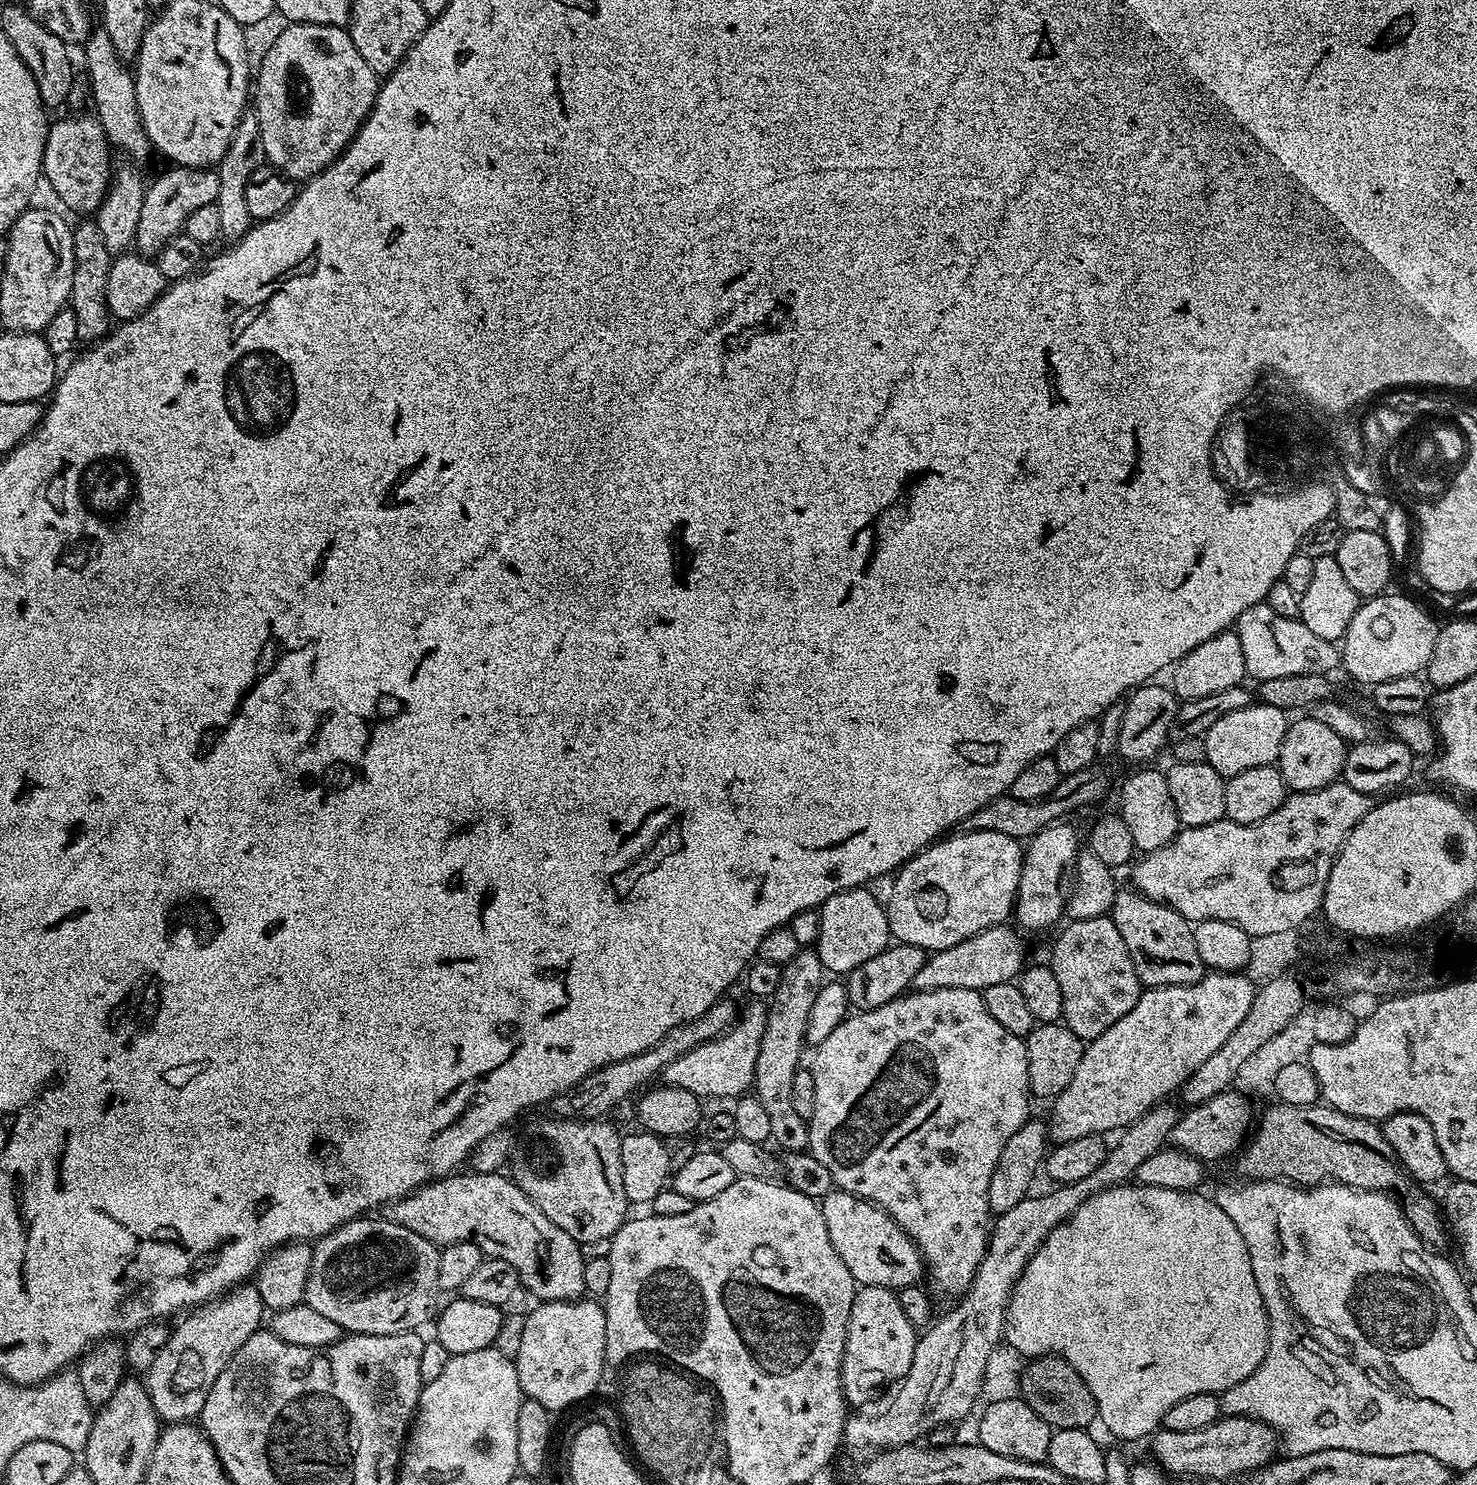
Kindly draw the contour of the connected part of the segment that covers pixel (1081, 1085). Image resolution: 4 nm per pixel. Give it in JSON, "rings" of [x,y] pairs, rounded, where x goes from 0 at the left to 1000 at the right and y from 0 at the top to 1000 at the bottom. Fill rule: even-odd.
{"rings":[[[819,654],[810,663],[793,663],[789,665],[777,665],[773,667],[770,675],[765,683],[760,683],[749,696],[736,701],[733,715],[724,726],[724,731],[712,741],[712,749],[708,752],[710,764],[715,770],[727,769],[727,766],[744,765],[760,761],[771,754],[775,749],[783,745],[791,737],[796,736],[799,731],[822,710],[838,694],[838,688],[846,683],[846,677],[850,671],[851,663],[842,658],[842,654]]]}

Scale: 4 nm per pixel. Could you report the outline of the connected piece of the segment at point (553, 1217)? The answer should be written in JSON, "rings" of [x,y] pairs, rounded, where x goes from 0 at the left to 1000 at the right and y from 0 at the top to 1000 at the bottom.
{"rings":[[[373,753],[374,754],[366,754],[360,760],[360,784],[352,784],[348,790],[349,798],[352,799],[356,804],[356,807],[359,807],[359,809],[362,809],[362,812],[364,812],[364,815],[367,815],[367,818],[370,818],[370,820],[372,820],[372,823],[375,823],[375,826],[378,826],[378,828],[383,828],[383,831],[386,831],[386,834],[389,834],[390,837],[395,839],[396,838],[401,838],[406,835],[414,835],[415,831],[422,825],[425,819],[425,807],[424,807],[424,801],[421,801],[421,774],[420,769],[420,763],[417,763],[417,760],[414,757],[411,757],[409,753]]]}

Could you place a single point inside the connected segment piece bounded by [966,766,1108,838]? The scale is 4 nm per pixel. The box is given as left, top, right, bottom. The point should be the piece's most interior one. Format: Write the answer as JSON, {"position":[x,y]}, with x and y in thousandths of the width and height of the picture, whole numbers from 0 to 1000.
{"position":[691,551]}

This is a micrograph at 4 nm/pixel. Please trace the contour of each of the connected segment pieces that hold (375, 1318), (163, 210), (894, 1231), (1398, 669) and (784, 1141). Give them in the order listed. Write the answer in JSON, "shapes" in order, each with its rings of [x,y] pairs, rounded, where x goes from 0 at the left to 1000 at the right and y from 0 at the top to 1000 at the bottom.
{"shapes":[[[[244,820],[238,822],[232,826],[229,826],[223,831],[217,832],[216,835],[211,838],[211,849],[210,850],[210,858],[207,861],[207,869],[206,869],[206,877],[210,879],[210,882],[215,882],[220,888],[223,888],[223,890],[229,890],[231,896],[236,898],[243,898],[250,900],[251,898],[272,898],[273,897],[281,897],[286,895],[286,892],[293,888],[296,883],[297,877],[295,875],[299,873],[297,866],[297,847],[298,840],[292,838],[286,831],[275,828],[275,826],[269,826],[264,820],[260,822],[249,822],[252,820]]],[[[116,112],[114,114],[114,116],[110,116],[104,124],[102,122],[98,126],[96,133],[96,147],[93,147],[91,167],[93,170],[100,174],[105,173],[106,170],[110,168],[110,166],[112,166],[112,163],[115,163],[115,160],[124,157],[125,149],[129,147],[129,144],[131,144],[131,141],[134,141],[134,139],[145,137],[148,133],[148,117],[144,114],[123,113],[121,112]]],[[[564,801],[557,806],[555,812],[557,820],[559,820],[559,831],[562,831],[565,842],[573,850],[573,855],[575,855],[580,865],[609,869],[621,864],[622,859],[626,859],[627,852],[620,837],[594,811],[575,803]]],[[[935,400],[934,401],[930,401],[928,403],[924,403],[920,411],[917,413],[917,416],[914,416],[914,422],[911,424],[910,430],[909,432],[909,450],[909,452],[913,452],[917,457],[921,461],[924,461],[924,462],[928,462],[932,461],[933,459],[941,459],[941,457],[949,457],[950,455],[958,455],[959,454],[963,453],[967,449],[968,446],[968,440],[971,438],[971,432],[972,432],[972,427],[974,425],[973,418],[970,418],[970,415],[963,409],[961,407],[958,407],[953,401],[940,401],[940,400]]],[[[547,637],[529,650],[529,660],[527,667],[519,674],[517,685],[516,704],[513,707],[510,737],[519,747],[521,756],[521,764],[525,770],[531,772],[531,776],[544,776],[547,772],[547,756],[540,750],[538,745],[538,723],[542,719],[542,710],[546,706],[546,691],[548,686],[548,677],[554,672],[554,667],[559,661],[559,653],[554,642]]]]}

